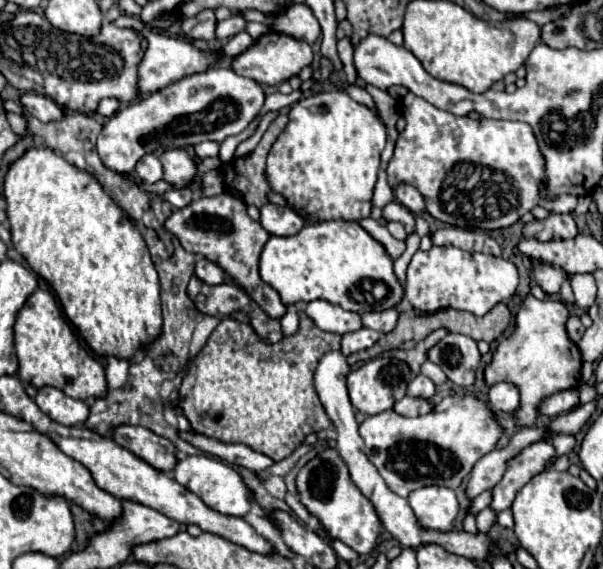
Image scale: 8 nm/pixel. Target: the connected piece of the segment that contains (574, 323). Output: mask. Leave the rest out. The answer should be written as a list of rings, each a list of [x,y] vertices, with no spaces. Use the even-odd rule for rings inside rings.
[[[570,316],[568,318],[568,322],[566,322],[566,332],[568,332],[568,338],[572,338],[572,342],[580,342],[580,338],[582,338],[582,334],[584,334],[584,326],[582,326],[582,322],[580,322],[580,318],[578,316]]]

